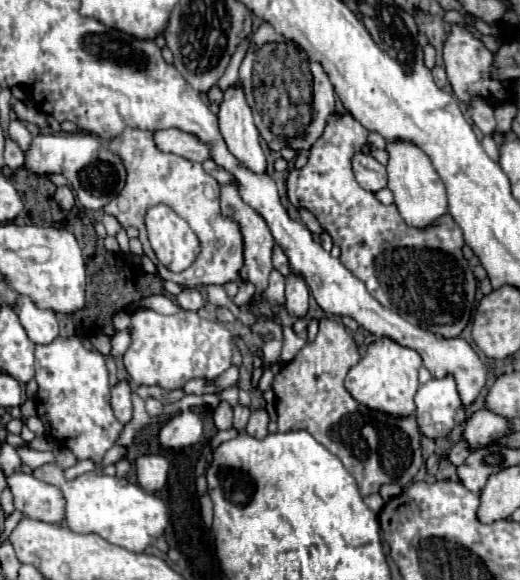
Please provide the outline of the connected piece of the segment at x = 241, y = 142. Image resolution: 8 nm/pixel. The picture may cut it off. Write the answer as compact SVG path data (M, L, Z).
M236 82L224 92L224 100L220 102L220 132L230 148L230 152L250 170L264 172L266 156L260 146L260 136L254 126L252 110L244 98L242 86Z

